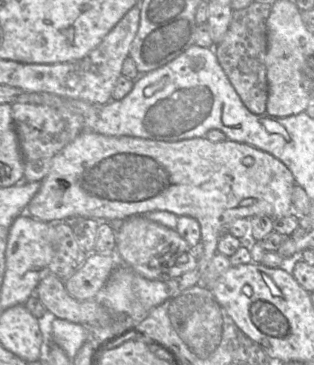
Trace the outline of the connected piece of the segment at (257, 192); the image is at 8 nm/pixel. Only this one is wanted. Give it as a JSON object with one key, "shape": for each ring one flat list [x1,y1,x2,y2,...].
{"shape":[[87,128,54,156,49,172,41,180,41,186,30,200,26,213,47,223,70,217,110,222,151,211,168,211,178,217,195,218,200,224,203,255,193,270,179,278,178,292,181,292,202,282,208,265,217,253,218,241,228,231,231,222,255,216,281,218,294,213,292,192,295,185,293,174,283,162,246,143,229,139,212,142,205,136,166,142,132,136,107,136]]}

